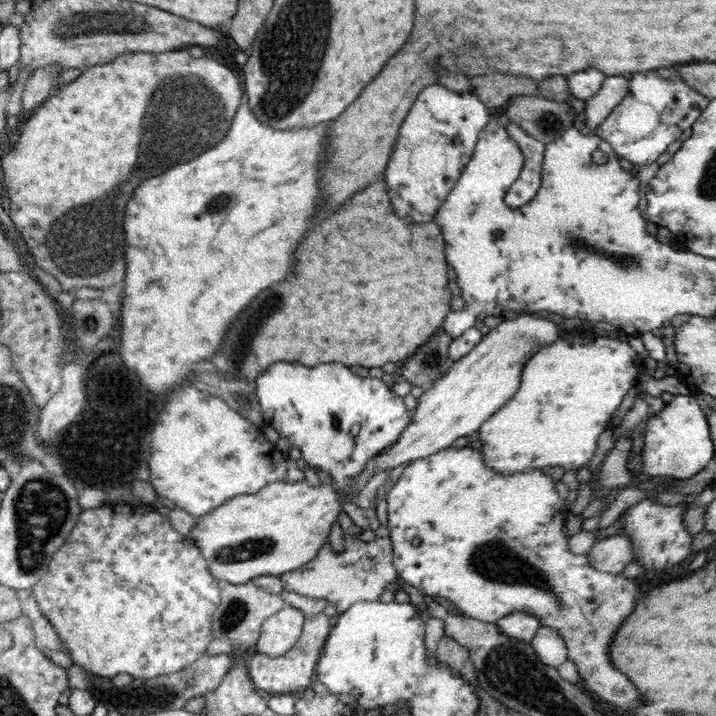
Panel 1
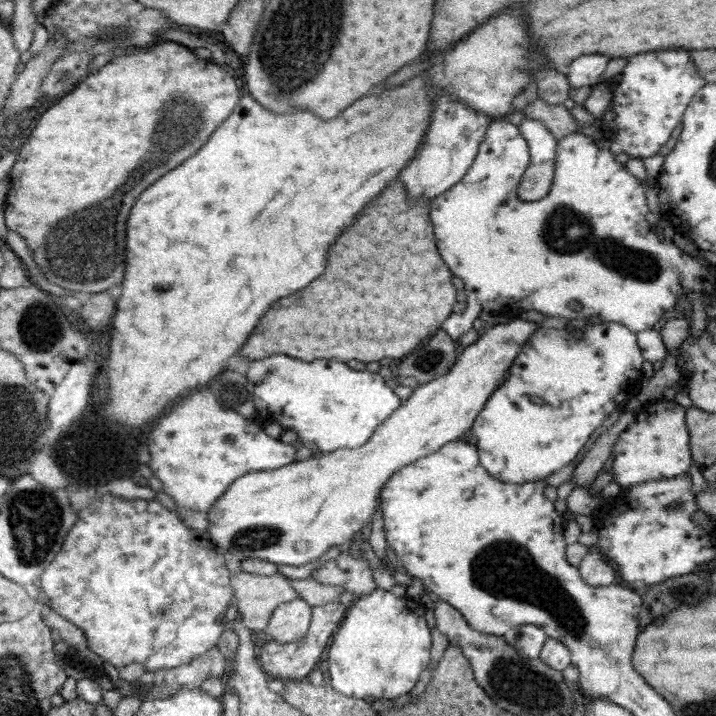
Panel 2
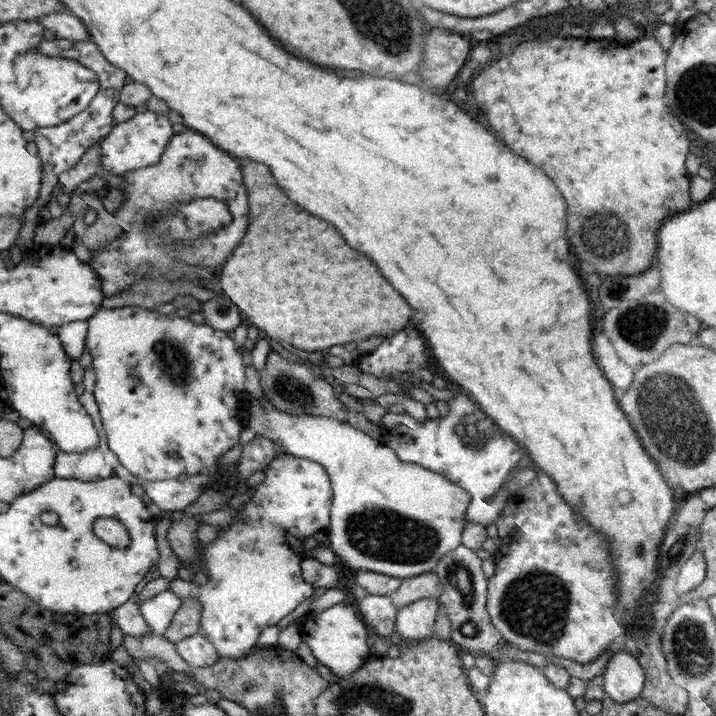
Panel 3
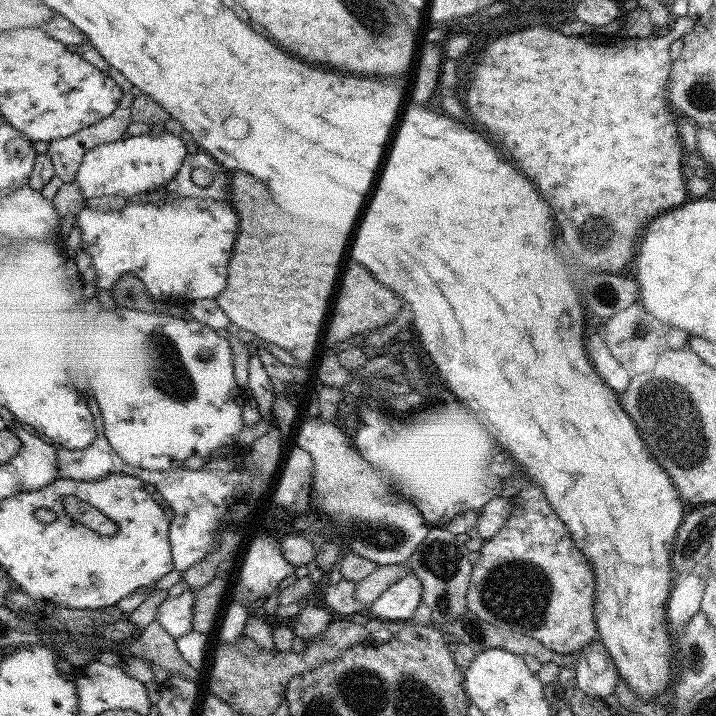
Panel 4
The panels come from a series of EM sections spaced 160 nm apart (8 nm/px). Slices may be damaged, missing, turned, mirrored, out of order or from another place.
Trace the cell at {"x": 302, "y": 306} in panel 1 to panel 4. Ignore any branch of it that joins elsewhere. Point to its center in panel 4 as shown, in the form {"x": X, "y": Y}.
{"x": 299, "y": 288}

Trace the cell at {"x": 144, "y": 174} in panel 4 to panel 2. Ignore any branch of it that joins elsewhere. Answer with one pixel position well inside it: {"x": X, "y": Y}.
{"x": 535, "y": 183}

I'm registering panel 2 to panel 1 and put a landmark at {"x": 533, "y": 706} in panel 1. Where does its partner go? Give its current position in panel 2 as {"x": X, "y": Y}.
{"x": 542, "y": 714}

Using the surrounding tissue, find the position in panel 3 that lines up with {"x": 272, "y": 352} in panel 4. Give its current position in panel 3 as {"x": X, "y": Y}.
{"x": 273, "y": 352}

